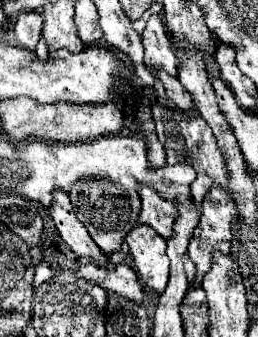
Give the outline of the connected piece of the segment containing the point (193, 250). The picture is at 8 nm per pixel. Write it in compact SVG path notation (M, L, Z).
M215 185L203 199L203 213L201 213L201 219L199 219L199 225L197 229L193 231L193 237L191 237L191 243L189 243L189 259L195 263L197 268L197 274L195 280L189 283L188 290L192 288L200 287L204 275L211 268L211 261L213 261L213 251L221 251L223 255L229 255L229 243L231 243L231 221L237 217L237 207L235 207L235 201L233 197L223 191L219 185Z

